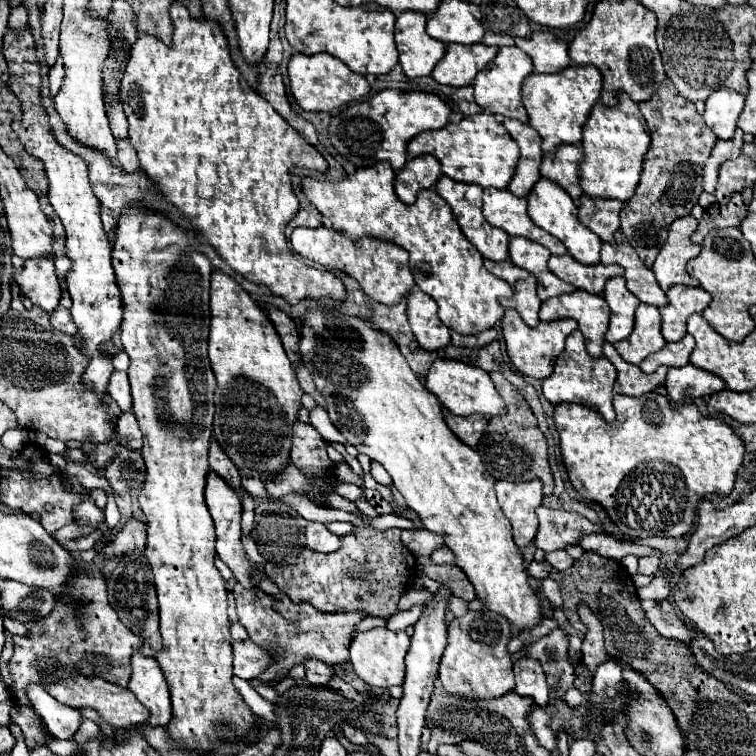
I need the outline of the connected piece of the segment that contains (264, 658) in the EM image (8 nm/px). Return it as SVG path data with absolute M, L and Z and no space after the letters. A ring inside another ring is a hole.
M250 639L232 641L232 651L234 651L234 675L242 679L256 677L270 663L270 655L258 645L254 645L254 641Z

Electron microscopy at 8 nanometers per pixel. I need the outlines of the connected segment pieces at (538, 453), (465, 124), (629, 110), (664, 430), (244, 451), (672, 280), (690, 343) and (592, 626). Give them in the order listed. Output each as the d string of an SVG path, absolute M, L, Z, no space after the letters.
M490 373L490 379L496 391L500 393L500 397L506 401L506 413L500 417L490 417L486 435L476 445L476 451L480 453L486 469L490 471L494 479L530 481L538 477L544 483L544 493L550 495L554 487L554 479L552 479L552 471L548 465L548 445L546 445L546 437L538 429L538 423L536 423L536 417L530 405L516 391L516 387L504 379L502 373Z
M486 111L466 117L460 123L448 123L444 129L416 135L408 143L408 155L418 157L424 153L434 155L442 165L442 173L452 177L454 181L494 189L506 189L518 165L518 145L514 145L514 139L510 137L510 133L506 133L504 125Z
M618 95L616 107L596 103L584 125L582 151L584 161L580 163L580 185L590 199L618 199L628 201L640 181L642 163L650 149L650 133L646 133L644 117L638 105L626 95Z
M646 393L646 395L640 395L640 397L630 397L628 395L616 394L613 397L613 407L616 412L616 421L612 425L604 423L602 421L602 415L596 413L594 409L588 409L584 405L578 405L578 403L560 403L556 409L554 409L554 423L556 423L556 431L560 435L560 453L562 453L562 463L566 465L566 471L568 471L568 479L572 483L572 487L580 493L580 497L588 499L588 501L596 501L600 503L608 517L616 523L616 527L628 535L630 539L648 539L648 537L682 537L686 533L692 531L694 527L694 515L696 515L696 505L712 495L712 493L718 493L718 495L728 495L734 487L734 481L736 481L736 471L742 463L742 457L744 457L744 443L742 439L722 421L722 419L716 419L716 417L704 417L694 403L688 403L686 407L680 407L680 409L674 409L672 403L660 395L660 393Z
M214 271L212 275L210 309L212 309L212 323L208 337L208 357L218 381L214 393L214 405L216 405L214 435L222 445L222 449L230 453L230 459L236 463L238 469L248 467L254 471L276 473L282 469L282 465L286 465L286 461L290 461L292 423L296 421L300 409L300 397L304 395L304 391L298 385L292 363L268 315L252 301L252 297L230 275L222 271Z
M686 215L670 225L668 241L662 245L652 265L658 285L664 291L668 291L676 283L692 285L692 287L698 285L698 281L694 281L686 271L686 263L700 253L700 245L690 241L696 227L698 227L698 221L692 215Z
M686 333L680 341L666 343L664 349L646 357L646 361L640 363L640 369L644 369L644 373L654 373L660 365L684 367L688 363L688 357L690 357L692 349L694 349L694 337Z
M586 603L578 605L578 615L582 623L588 627L588 633L582 643L582 661L588 665L588 669L594 673L596 667L610 659L610 655L604 651L604 639L602 639L602 623L598 617L588 609Z

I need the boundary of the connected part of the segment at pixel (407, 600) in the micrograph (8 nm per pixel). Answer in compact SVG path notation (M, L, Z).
M412 587L412 589L408 589L408 591L402 595L398 607L400 607L400 611L404 611L404 609L412 609L414 605L420 605L420 603L424 603L424 601L428 601L428 599L430 599L428 589L424 589L424 587L422 587L422 589Z

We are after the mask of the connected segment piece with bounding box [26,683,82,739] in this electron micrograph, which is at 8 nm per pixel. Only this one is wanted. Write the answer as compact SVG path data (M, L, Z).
M30 683L26 687L26 695L34 707L34 711L40 715L40 719L46 723L50 735L56 739L72 739L82 723L82 715L78 709L58 703L46 689L40 685Z

